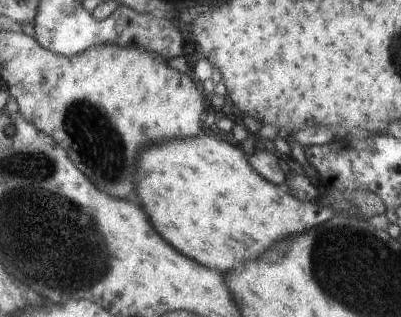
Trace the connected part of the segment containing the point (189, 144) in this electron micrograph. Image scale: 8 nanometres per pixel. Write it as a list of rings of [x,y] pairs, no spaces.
[[[204,128],[197,137],[191,139],[169,139],[159,145],[149,145],[149,149],[145,149],[139,159],[141,181],[137,173],[137,191],[157,229],[163,233],[163,237],[177,245],[177,249],[201,261],[203,265],[221,269],[221,273],[225,273],[227,267],[231,271],[245,265],[245,261],[259,257],[285,235],[305,233],[337,215],[335,209],[327,204],[331,199],[327,195],[312,202],[304,202],[289,190],[285,191],[283,187],[263,177],[243,149],[237,142],[224,140],[212,130]]]

